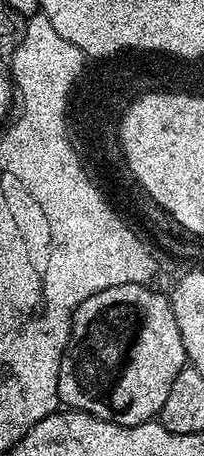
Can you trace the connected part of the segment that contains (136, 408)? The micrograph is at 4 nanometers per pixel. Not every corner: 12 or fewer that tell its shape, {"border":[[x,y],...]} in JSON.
{"border":[[105,287],[71,316],[66,408],[158,418],[188,360],[170,296]]}

